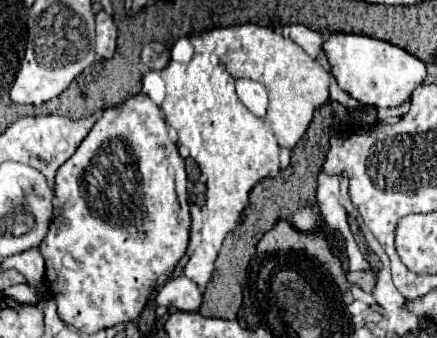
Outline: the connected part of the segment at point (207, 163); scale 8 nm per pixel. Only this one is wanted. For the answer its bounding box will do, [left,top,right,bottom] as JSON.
[159,24,331,286]

